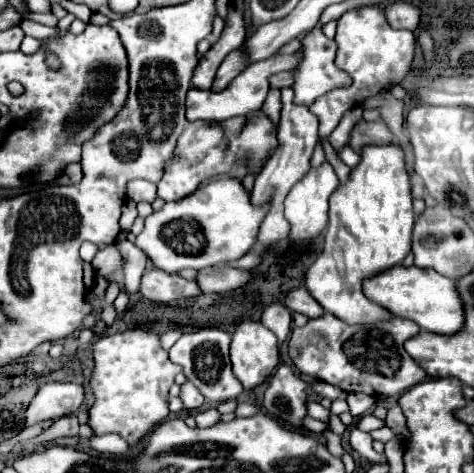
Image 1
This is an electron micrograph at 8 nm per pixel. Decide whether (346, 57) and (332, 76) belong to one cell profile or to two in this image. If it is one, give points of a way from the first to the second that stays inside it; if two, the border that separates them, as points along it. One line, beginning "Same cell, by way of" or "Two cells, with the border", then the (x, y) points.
Two cells, with the border (352, 83), (352, 78), (349, 76), (349, 74), (347, 74), (344, 70), (341, 70), (338, 67), (338, 64), (336, 63), (337, 42), (335, 42)

